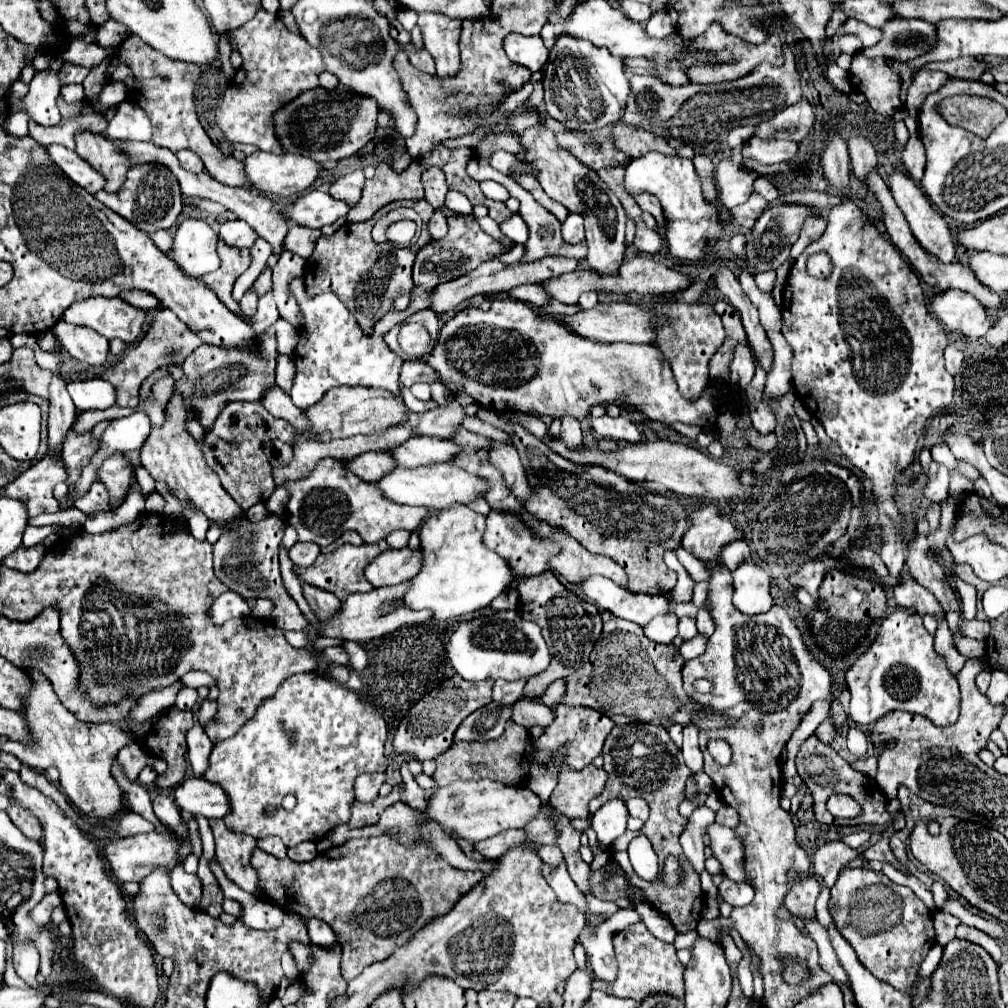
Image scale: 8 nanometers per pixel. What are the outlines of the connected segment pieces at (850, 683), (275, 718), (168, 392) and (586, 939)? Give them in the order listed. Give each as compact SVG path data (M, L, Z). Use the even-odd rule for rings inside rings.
M897 609L881 621L875 643L867 653L859 655L847 671L847 687L851 691L849 717L857 725L869 725L891 711L919 713L939 727L953 725L959 717L957 679L945 669L935 647L933 635L921 623L917 611Z
M323 671L299 673L285 679L277 693L257 707L253 719L249 719L235 737L213 747L209 759L211 765L205 773L205 779L221 785L229 795L233 813L223 819L231 831L247 833L255 839L279 835L287 847L295 847L303 841L321 841L329 831L349 821L351 805L355 801L355 777L361 773L379 773L387 769L385 741L385 721L369 703L363 703L355 691L343 687ZM287 733L297 733L297 741L289 741ZM289 793L297 797L297 805L291 811L285 811L281 805L277 805L275 815L267 817L265 805L281 803Z
M163 377L151 387L151 393L161 403L161 407L165 407L167 399L173 395L173 385L175 385L175 381L171 377Z
M619 909L611 919L601 923L601 927L595 931L595 935L591 935L589 929L581 931L581 943L591 961L595 977L599 981L613 983L617 979L613 935L639 921L641 921L641 917L633 909Z

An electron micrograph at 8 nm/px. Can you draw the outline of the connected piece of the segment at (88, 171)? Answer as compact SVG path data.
M51 145L51 147L47 147L47 153L51 155L53 163L69 179L73 179L77 185L81 185L91 195L99 193L105 187L105 177L99 171L95 171L85 159L79 159L79 155L75 151L69 151L63 145Z

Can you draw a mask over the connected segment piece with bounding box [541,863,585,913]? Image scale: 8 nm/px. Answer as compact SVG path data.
M547 863L541 865L541 873L543 877L547 879L547 883L551 885L551 889L557 893L557 897L563 901L563 903L571 903L575 907L579 907L581 913L583 911L583 895L579 895L579 889L575 887L575 883L569 879L569 873L567 873L567 865L561 863L555 867L549 867Z

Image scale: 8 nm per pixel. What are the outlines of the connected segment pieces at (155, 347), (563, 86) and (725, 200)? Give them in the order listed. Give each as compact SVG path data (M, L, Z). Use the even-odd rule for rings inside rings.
M161 309L155 313L155 319L153 319L153 325L151 325L151 331L135 345L131 345L123 359L107 369L103 373L103 379L109 381L111 385L115 385L117 389L117 397L119 397L119 403L123 407L131 407L135 409L137 403L139 403L139 387L141 383L159 367L167 365L167 363L177 363L181 365L199 345L203 345L203 341L173 313L173 311L167 311L167 309Z
M559 35L549 51L543 85L547 115L569 131L595 131L619 121L629 95L623 59L615 59L607 49L571 35Z
M723 159L717 165L717 189L719 189L719 203L725 209L733 209L749 199L753 193L753 183L759 175L755 171L745 169L743 165L735 165L731 159Z

